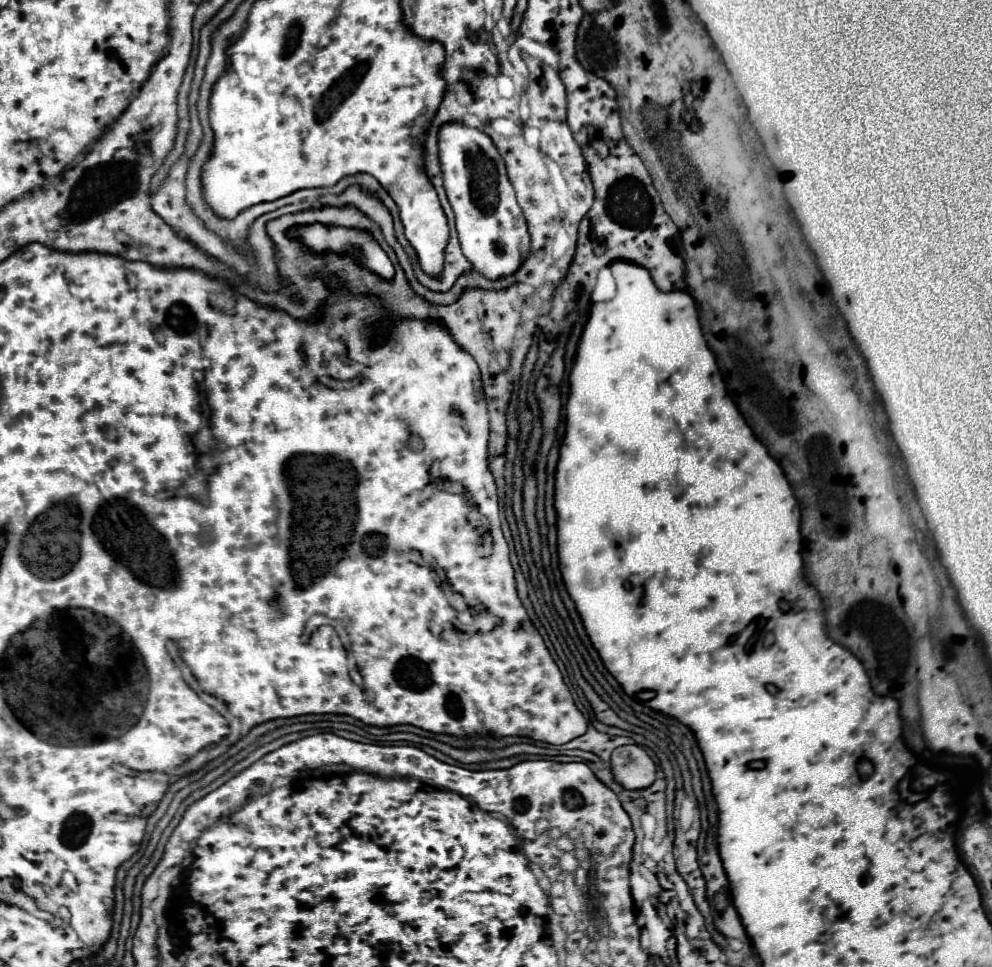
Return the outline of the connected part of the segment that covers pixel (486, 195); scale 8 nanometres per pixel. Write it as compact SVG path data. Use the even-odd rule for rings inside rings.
M449 123L449 125L443 125L439 131L439 159L441 159L445 191L447 191L449 203L455 211L457 233L459 233L463 255L471 261L474 270L491 281L513 275L529 255L531 237L527 231L523 211L515 199L513 185L507 179L505 163L497 151L497 147L493 145L493 141L489 139L489 135L485 131L467 127L461 123L453 123L453 125Z

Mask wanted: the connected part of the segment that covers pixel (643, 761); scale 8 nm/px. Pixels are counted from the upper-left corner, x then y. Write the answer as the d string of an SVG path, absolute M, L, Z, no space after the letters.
M623 745L613 751L611 773L623 789L645 789L655 781L655 763L639 745Z

